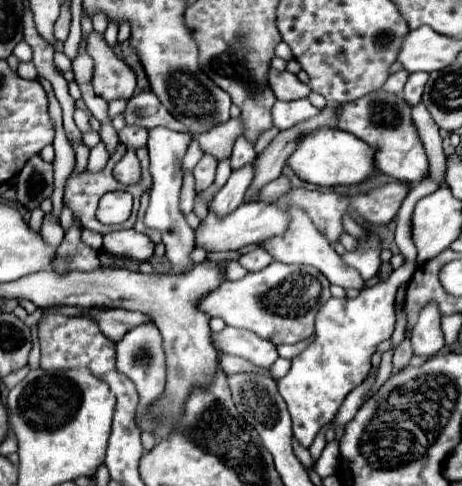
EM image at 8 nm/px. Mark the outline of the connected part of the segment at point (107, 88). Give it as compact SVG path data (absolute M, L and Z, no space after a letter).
M92 32L88 36L88 54L94 58L94 78L92 78L92 84L94 84L94 92L96 96L104 98L106 102L112 102L112 100L128 100L130 96L128 94L134 94L134 88L136 88L136 76L134 72L112 52L112 48L104 42L104 36L102 34L96 34Z

